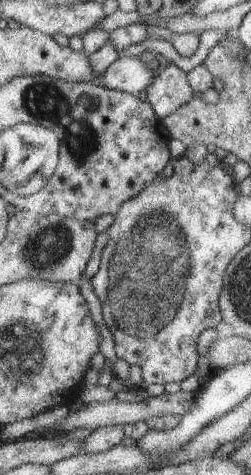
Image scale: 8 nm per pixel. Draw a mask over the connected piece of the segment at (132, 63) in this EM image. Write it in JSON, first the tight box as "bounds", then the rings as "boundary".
{"bounds":[94,56,155,97],"boundary":[[[142,56],[119,57],[94,84],[138,97],[149,86],[155,66]]]}

